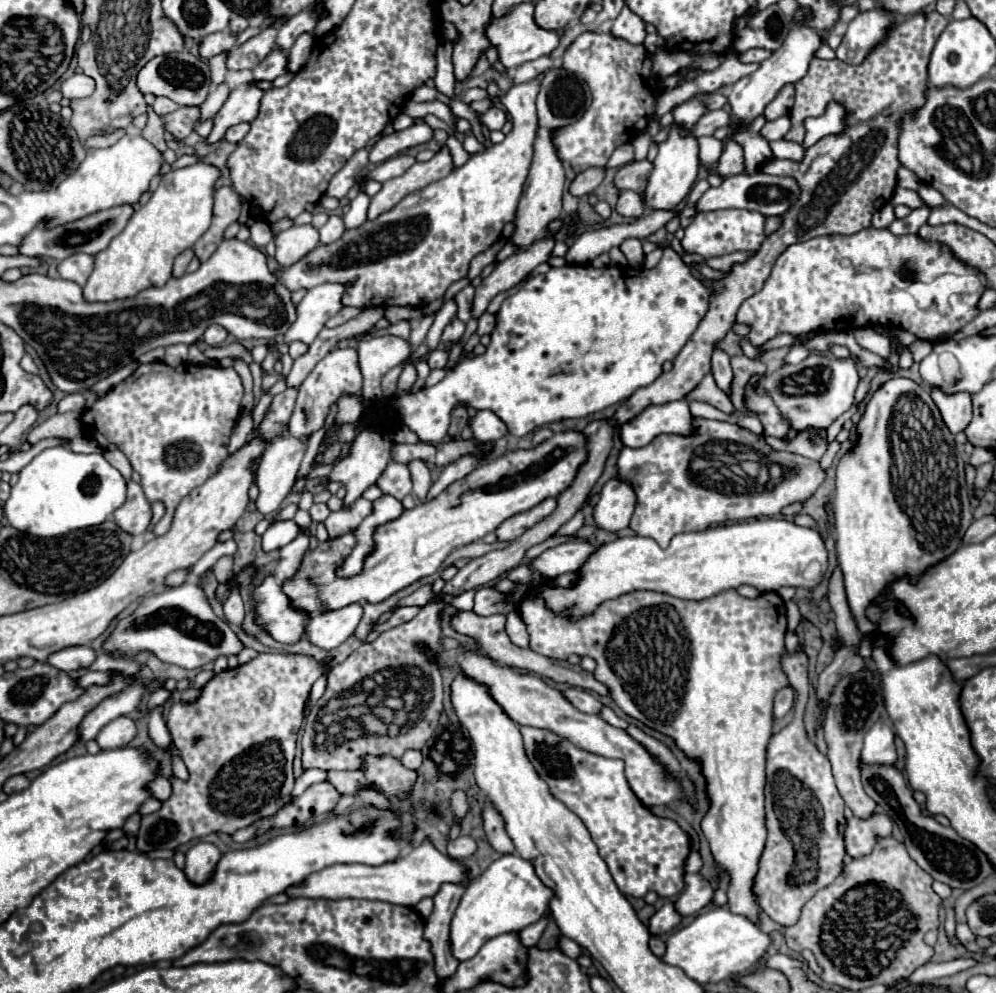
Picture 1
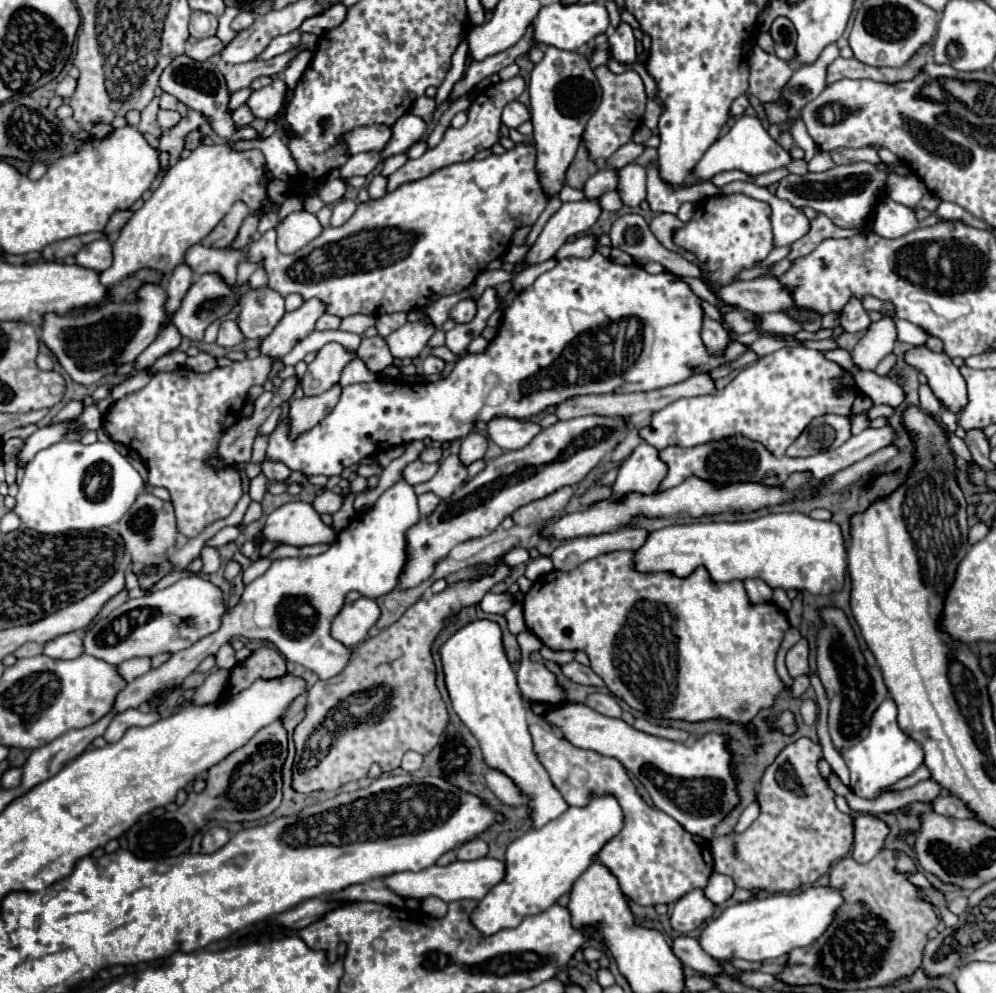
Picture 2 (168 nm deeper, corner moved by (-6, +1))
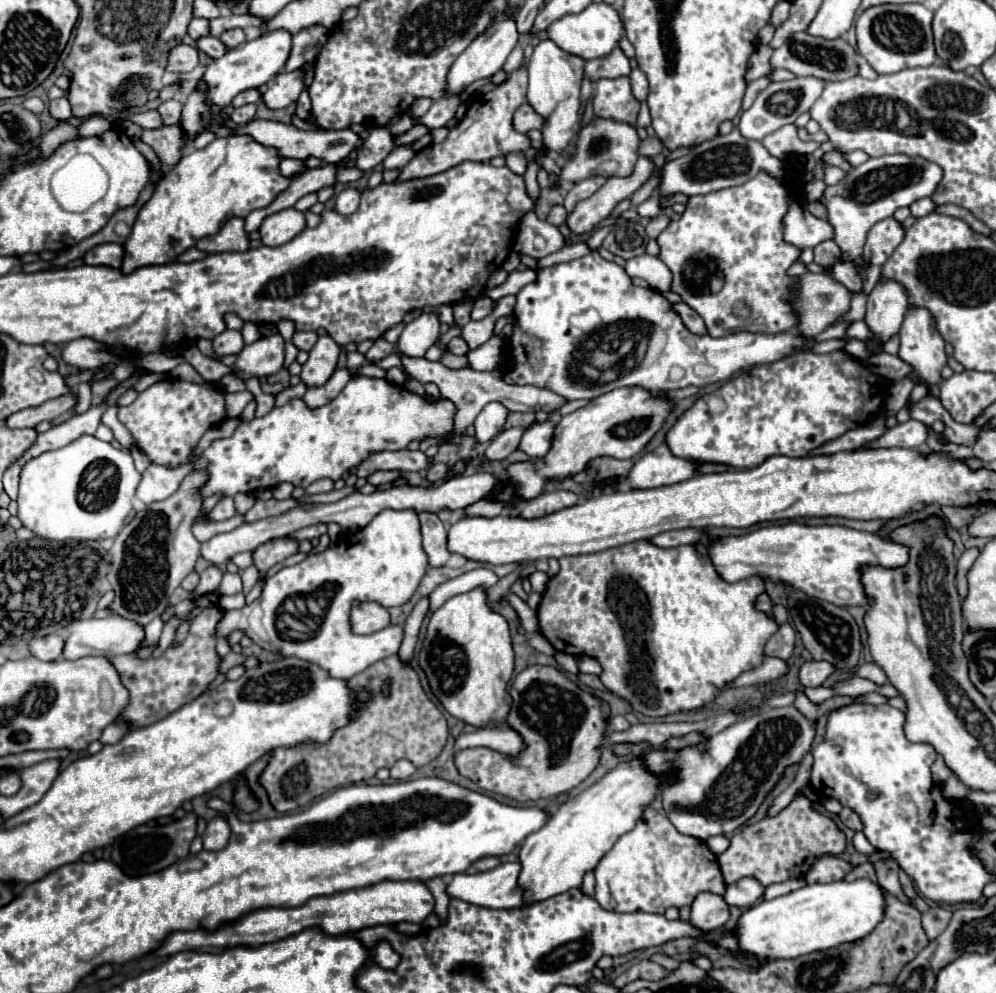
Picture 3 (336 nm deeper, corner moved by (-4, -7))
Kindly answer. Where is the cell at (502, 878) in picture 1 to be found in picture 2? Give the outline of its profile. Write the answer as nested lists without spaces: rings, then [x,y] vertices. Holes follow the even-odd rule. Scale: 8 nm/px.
[[[591,795],[585,807],[569,807],[557,819],[539,829],[531,829],[507,847],[507,875],[495,885],[485,899],[479,901],[471,915],[473,925],[491,935],[505,927],[515,927],[523,917],[541,913],[559,901],[561,895],[571,891],[579,875],[589,869],[599,851],[623,829],[623,811],[615,795]]]

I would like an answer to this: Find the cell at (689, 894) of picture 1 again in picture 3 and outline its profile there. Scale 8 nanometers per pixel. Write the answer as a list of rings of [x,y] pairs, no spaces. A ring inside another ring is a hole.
[[[741,879],[737,883],[727,885],[727,891],[723,895],[727,905],[735,905],[735,907],[751,907],[753,903],[757,903],[763,895],[763,885],[757,883],[755,879]]]

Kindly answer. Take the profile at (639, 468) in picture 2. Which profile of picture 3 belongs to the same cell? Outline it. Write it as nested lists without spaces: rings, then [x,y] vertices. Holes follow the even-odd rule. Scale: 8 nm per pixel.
[[[667,445],[645,453],[629,471],[627,483],[631,489],[649,489],[661,485],[675,485],[695,475],[695,465],[687,459],[673,457]]]

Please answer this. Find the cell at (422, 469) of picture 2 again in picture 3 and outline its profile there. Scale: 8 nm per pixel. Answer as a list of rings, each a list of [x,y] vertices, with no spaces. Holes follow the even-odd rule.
[[[433,463],[431,469],[427,471],[427,481],[429,481],[429,483],[435,483],[435,481],[443,479],[445,473],[447,473],[447,469],[449,469],[449,467],[447,467],[445,463]]]

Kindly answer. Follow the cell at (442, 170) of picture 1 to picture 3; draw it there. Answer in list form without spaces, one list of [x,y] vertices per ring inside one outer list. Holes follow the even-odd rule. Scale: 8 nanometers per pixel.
[[[519,67],[513,73],[509,73],[507,81],[503,81],[497,89],[481,95],[481,99],[477,99],[467,109],[465,117],[451,129],[445,143],[429,145],[427,149],[419,151],[413,157],[413,161],[401,169],[397,181],[411,181],[411,179],[437,175],[463,161],[489,161],[493,157],[507,153],[523,153],[531,145],[531,141],[527,135],[517,133],[511,127],[511,117],[515,109],[525,101],[525,93],[527,93],[527,69]]]

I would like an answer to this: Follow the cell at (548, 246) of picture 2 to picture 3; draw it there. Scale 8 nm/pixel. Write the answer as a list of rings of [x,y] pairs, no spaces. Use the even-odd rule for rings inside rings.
[[[639,157],[633,175],[629,177],[609,177],[607,183],[593,193],[593,197],[579,201],[575,209],[567,215],[565,225],[571,229],[573,235],[587,235],[591,233],[603,219],[607,219],[613,207],[631,197],[653,173],[653,163],[649,157]]]

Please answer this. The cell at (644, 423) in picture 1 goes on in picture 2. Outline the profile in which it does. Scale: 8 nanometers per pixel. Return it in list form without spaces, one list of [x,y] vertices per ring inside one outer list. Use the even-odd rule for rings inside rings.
[[[785,347],[741,369],[723,391],[673,401],[655,413],[651,427],[641,429],[641,437],[645,443],[665,449],[669,445],[695,447],[743,435],[761,443],[775,457],[783,457],[787,447],[805,431],[811,419],[827,413],[851,415],[857,395],[861,393],[857,391],[855,381],[847,377],[835,361],[829,361],[823,351]],[[839,387],[843,387],[843,391],[839,391]]]

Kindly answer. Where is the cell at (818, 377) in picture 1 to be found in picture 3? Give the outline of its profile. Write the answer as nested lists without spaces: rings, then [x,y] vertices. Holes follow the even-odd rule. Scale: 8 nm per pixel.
[[[877,283],[867,297],[867,317],[865,323],[873,333],[873,345],[879,347],[899,333],[901,321],[907,313],[905,289],[899,283]]]

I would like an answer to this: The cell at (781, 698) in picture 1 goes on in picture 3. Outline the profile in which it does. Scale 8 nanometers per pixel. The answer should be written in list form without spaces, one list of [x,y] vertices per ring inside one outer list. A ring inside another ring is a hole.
[[[809,661],[809,663],[803,663],[799,679],[803,687],[819,687],[827,681],[827,677],[833,671],[835,671],[833,665],[827,661]]]

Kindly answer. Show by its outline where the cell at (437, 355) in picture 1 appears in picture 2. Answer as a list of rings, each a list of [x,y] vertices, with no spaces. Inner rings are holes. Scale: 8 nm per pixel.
[[[431,355],[425,357],[425,361],[421,363],[421,371],[425,375],[437,375],[437,373],[443,371],[443,367],[445,367],[445,361],[439,359],[439,357],[431,357]]]

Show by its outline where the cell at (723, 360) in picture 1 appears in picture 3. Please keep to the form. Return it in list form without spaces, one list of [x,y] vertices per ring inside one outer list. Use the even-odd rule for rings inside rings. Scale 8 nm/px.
[[[677,303],[677,305],[673,305],[673,309],[681,315],[683,323],[687,325],[687,329],[689,329],[691,333],[695,333],[695,335],[707,335],[705,321],[703,321],[693,309],[689,309],[689,305],[685,305],[685,303]]]

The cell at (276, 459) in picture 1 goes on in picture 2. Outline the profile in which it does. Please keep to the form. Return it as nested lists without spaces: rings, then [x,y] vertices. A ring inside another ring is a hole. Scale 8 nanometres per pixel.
[[[337,383],[321,395],[293,399],[289,403],[291,429],[295,429],[295,433],[303,433],[303,429],[315,427],[335,407],[335,401],[339,401],[339,395],[341,395],[341,385]]]

